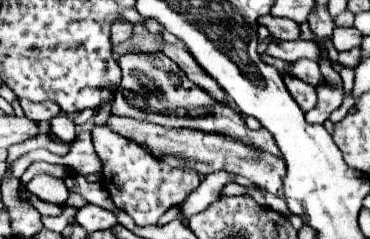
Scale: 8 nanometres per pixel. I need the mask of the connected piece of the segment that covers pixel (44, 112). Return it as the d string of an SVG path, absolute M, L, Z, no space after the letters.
M20 99L20 105L24 109L24 115L36 123L50 121L60 113L60 107L54 101L42 101L42 103L32 103L28 99Z

